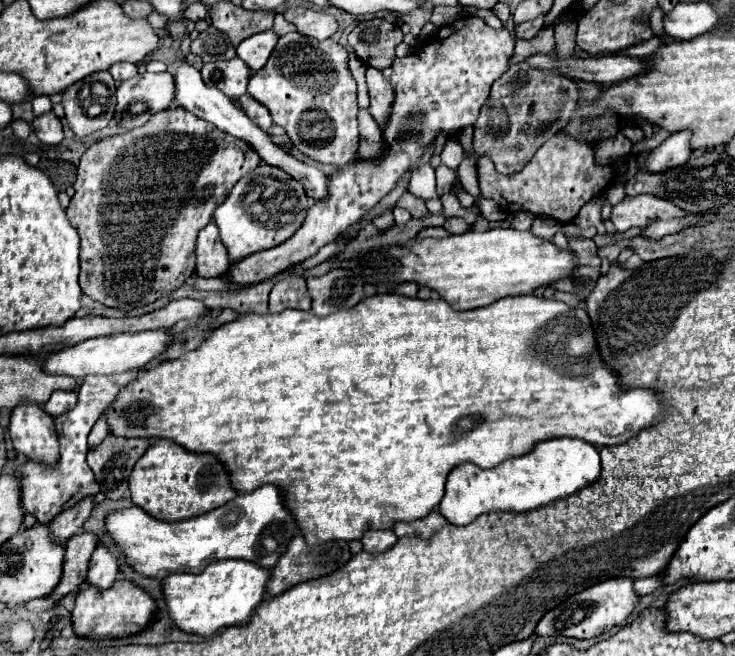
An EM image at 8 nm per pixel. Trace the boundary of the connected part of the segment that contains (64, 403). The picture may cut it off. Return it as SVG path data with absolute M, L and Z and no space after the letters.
M54 391L52 397L42 405L42 409L44 409L50 417L62 415L64 411L70 411L70 409L76 405L76 397L78 397L76 391Z

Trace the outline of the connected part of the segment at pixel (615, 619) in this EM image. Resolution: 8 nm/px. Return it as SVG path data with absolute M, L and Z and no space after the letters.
M618 577L618 579L608 579L602 583L596 583L584 591L576 593L574 597L562 601L554 609L550 609L538 621L534 635L540 635L540 637L562 635L562 637L574 637L574 639L592 639L602 633L608 633L612 627L622 625L638 603L638 595L634 593L632 583L634 581L628 577Z

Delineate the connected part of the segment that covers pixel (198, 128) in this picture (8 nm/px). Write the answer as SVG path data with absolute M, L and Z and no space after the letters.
M170 107L166 111L160 111L156 115L150 117L150 121L142 127L136 127L132 131L102 139L98 143L94 143L84 157L80 159L78 165L78 175L76 175L76 183L74 183L74 191L76 195L72 197L66 215L68 221L72 223L72 227L78 231L80 235L80 287L82 293L88 295L90 299L94 299L96 303L104 305L104 307L116 307L116 309L128 309L128 307L140 307L140 305L150 305L162 297L168 297L172 291L176 291L178 287L182 287L186 283L186 279L190 279L194 275L194 267L196 267L196 257L194 257L194 243L196 237L200 233L200 229L204 229L210 219L214 209L228 197L228 191L250 171L254 171L258 165L262 163L262 159L254 153L254 149L244 143L242 139L236 139L232 135L222 133L220 129L212 127L210 123L206 123L204 119L184 111L182 107Z

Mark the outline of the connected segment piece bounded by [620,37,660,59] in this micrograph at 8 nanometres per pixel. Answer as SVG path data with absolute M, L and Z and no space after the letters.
M652 37L648 39L648 43L638 43L636 47L628 47L628 51L620 51L620 55L628 55L628 57L646 57L646 55L652 55L656 51L656 47L660 47L660 39Z

